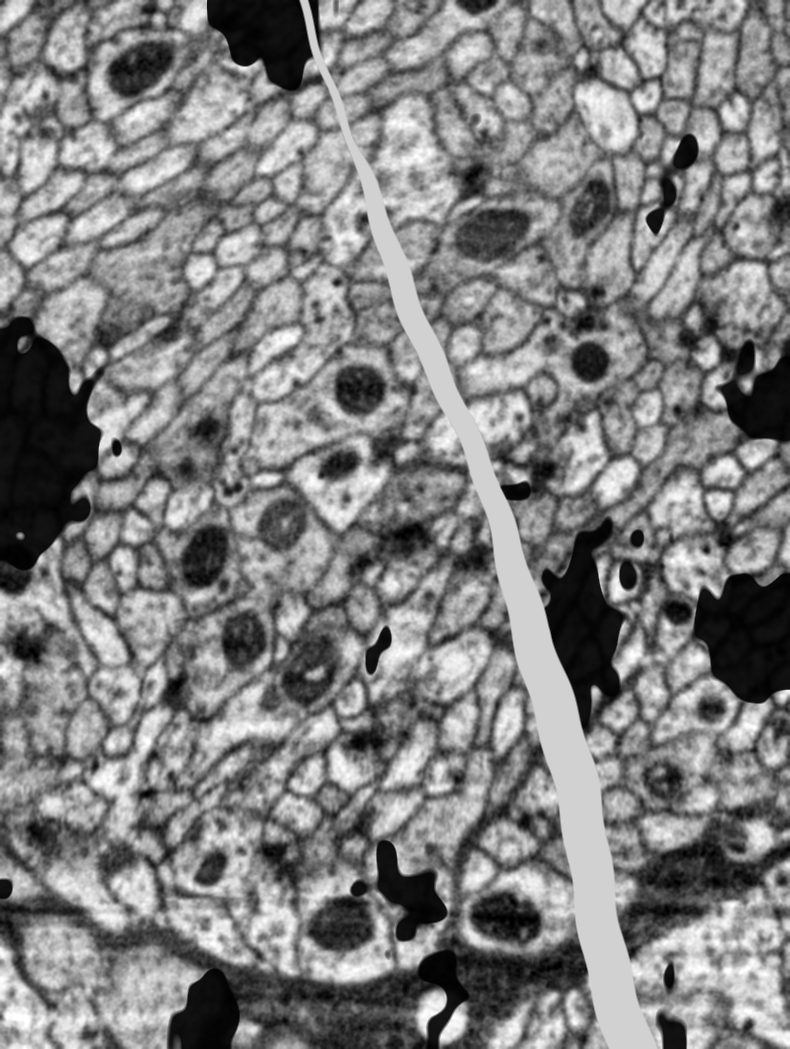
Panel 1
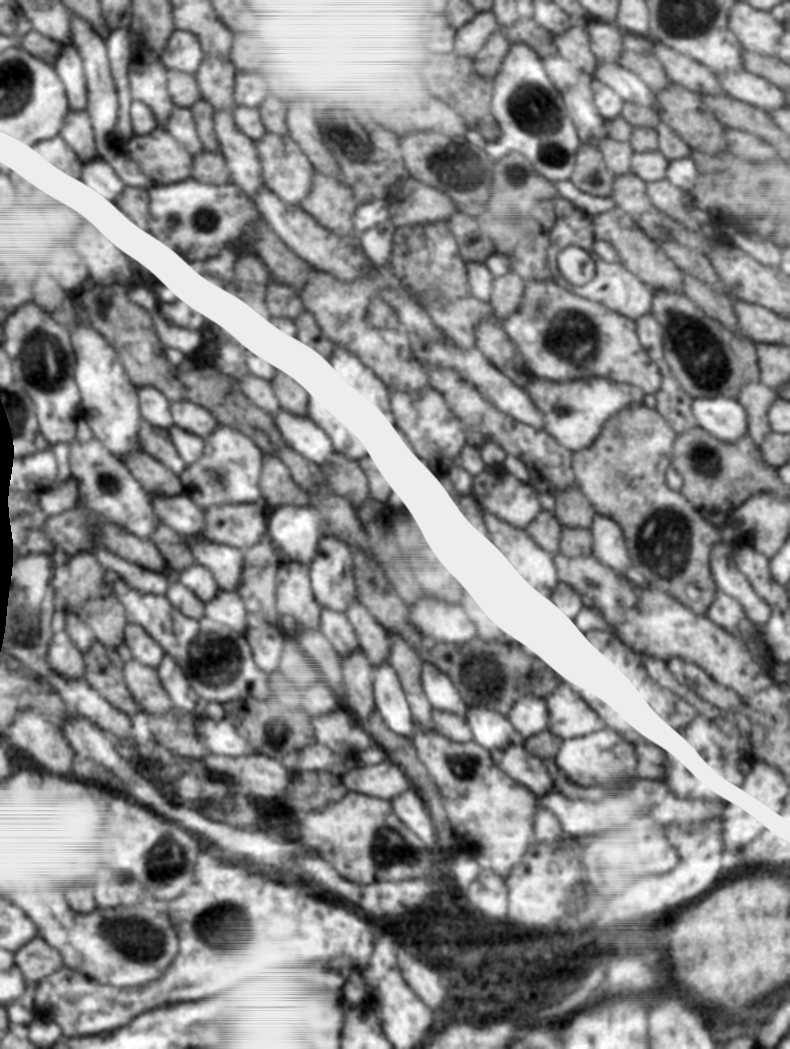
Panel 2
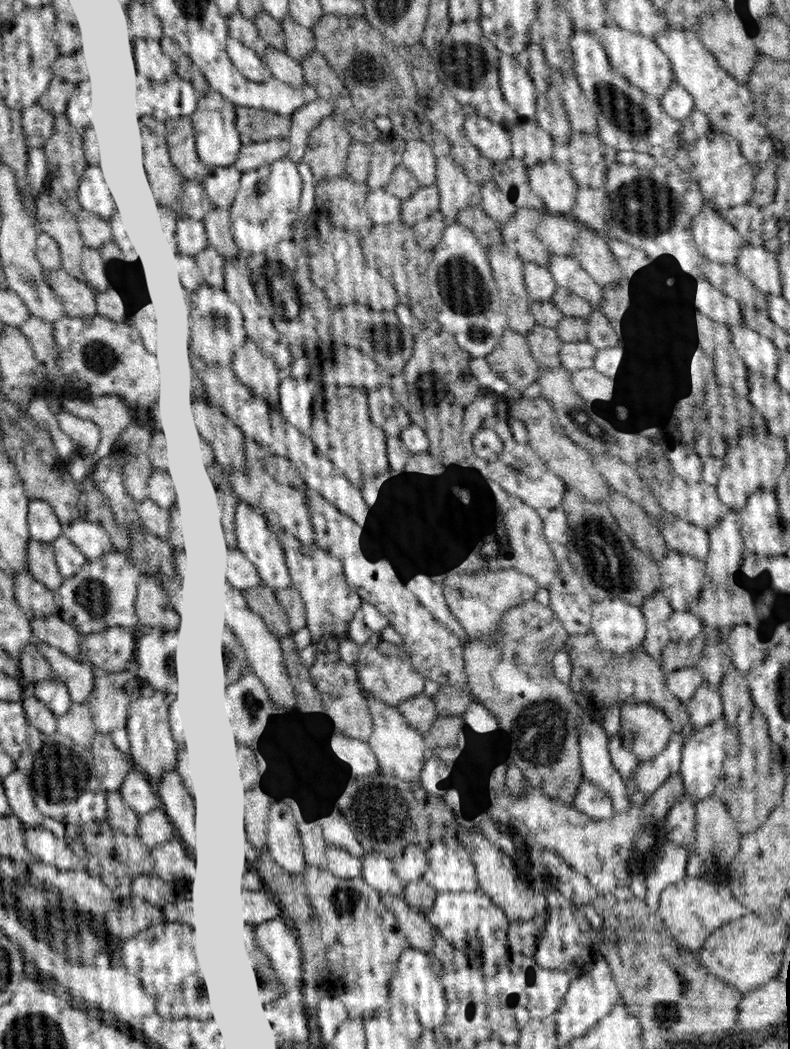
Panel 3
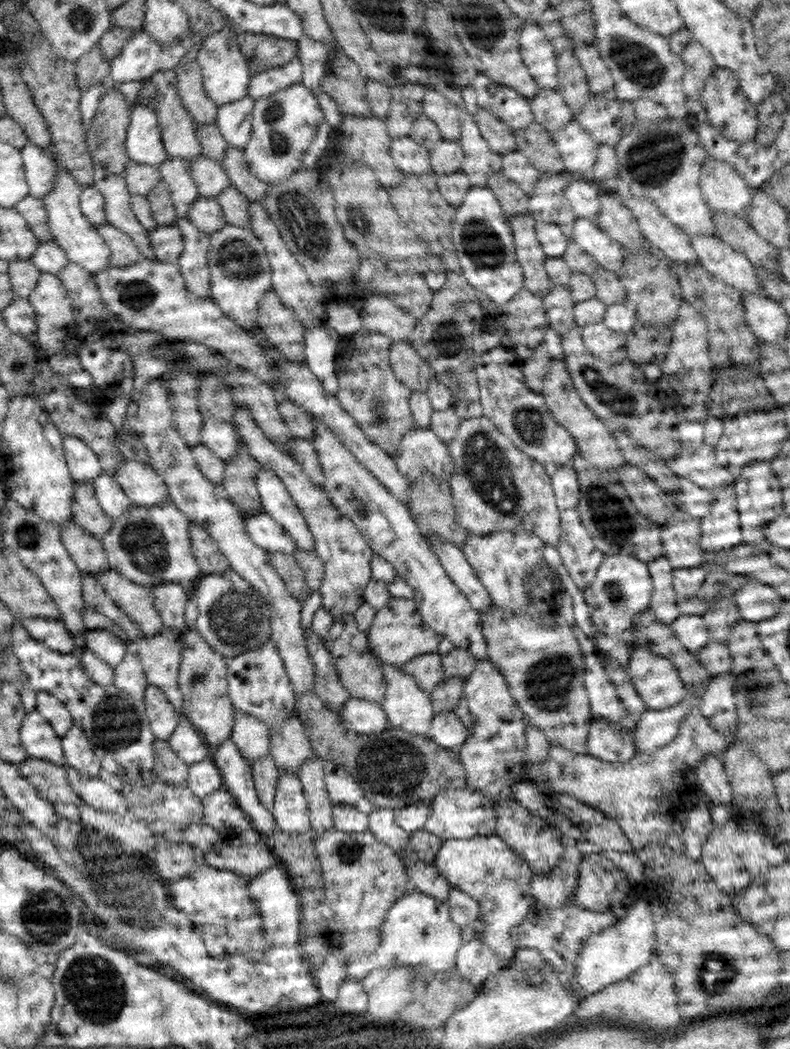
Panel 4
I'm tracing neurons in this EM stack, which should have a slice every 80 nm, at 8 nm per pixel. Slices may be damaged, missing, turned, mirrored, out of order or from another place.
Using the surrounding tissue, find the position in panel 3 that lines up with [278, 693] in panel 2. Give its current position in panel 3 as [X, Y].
[121, 818]

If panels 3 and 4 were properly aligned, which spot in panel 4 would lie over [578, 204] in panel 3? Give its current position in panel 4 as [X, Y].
[592, 157]

